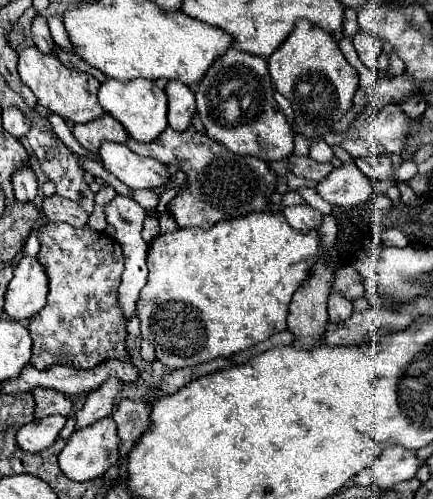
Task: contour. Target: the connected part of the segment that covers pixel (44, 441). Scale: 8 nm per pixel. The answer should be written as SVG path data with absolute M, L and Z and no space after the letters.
M62 415L34 419L18 431L18 445L24 451L40 453L58 439L58 433L64 429L64 425L66 425L66 417Z

